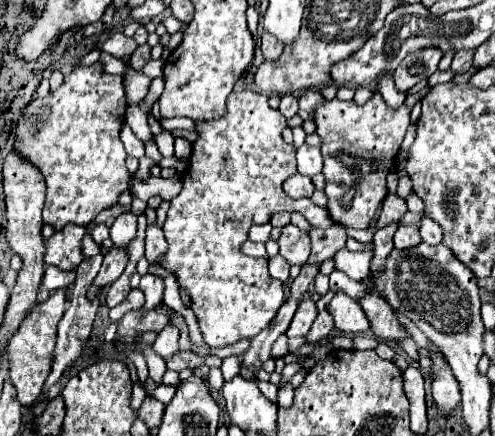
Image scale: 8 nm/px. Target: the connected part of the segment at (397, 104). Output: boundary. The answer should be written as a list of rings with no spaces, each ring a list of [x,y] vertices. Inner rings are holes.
[[[391,74],[379,82],[379,92],[391,108],[401,108],[401,104],[405,104],[405,94],[395,88],[395,84],[391,80]]]

